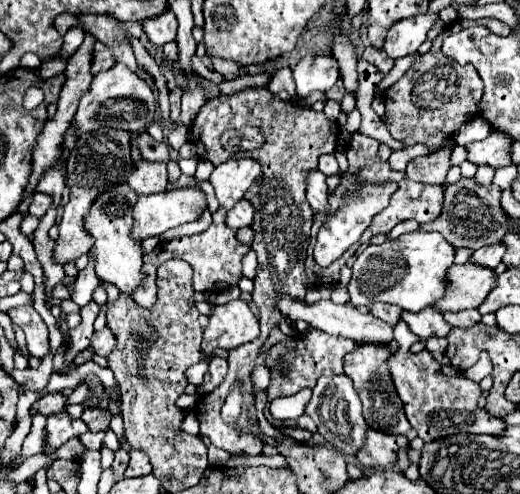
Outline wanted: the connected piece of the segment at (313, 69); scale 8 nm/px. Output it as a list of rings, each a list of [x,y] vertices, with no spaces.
[[[307,56],[293,68],[299,98],[307,98],[313,92],[327,92],[339,78],[339,64],[335,58]]]

